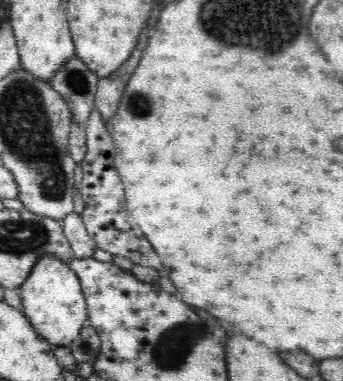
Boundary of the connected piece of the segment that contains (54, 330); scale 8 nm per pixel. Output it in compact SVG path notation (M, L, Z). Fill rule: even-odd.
M41 253L33 261L31 272L18 288L24 315L33 328L52 346L69 346L78 337L80 330L88 324L88 308L79 277L66 261L54 254Z

